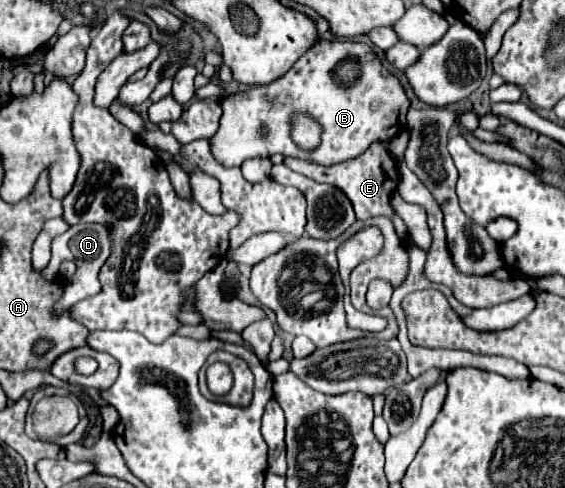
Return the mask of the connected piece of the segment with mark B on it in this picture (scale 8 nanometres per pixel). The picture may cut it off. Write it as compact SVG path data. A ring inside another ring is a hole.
M319 40L301 60L277 82L253 86L227 94L219 100L223 110L219 130L211 138L215 156L225 166L241 166L249 158L271 158L273 154L295 156L323 166L339 164L363 154L377 140L391 140L405 130L409 98L401 82L381 64L373 48L365 42ZM291 112L309 112L323 126L323 142L317 150L305 152L291 140ZM267 124L267 136L259 136L259 126Z

